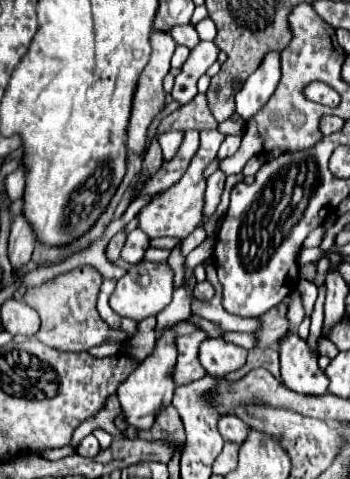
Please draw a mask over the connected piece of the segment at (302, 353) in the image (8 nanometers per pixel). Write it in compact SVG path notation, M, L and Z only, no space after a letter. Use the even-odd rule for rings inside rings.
M297 333L287 335L279 347L281 381L305 395L327 393L329 379L317 363L319 355Z

